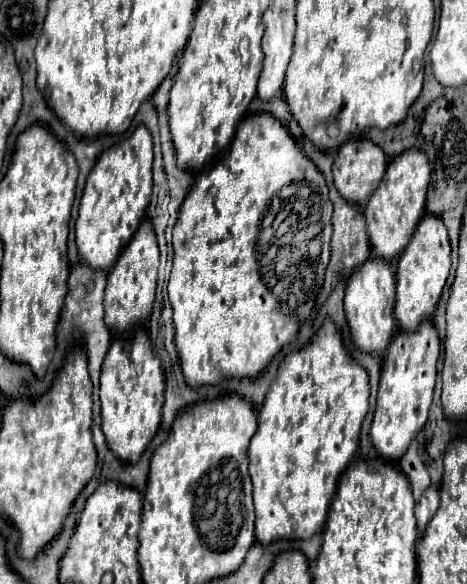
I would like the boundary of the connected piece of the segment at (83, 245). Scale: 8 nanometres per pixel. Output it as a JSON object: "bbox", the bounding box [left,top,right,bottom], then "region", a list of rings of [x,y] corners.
{"bbox":[76,125,152,269],"region":[[[144,125],[122,143],[106,149],[90,171],[76,219],[76,245],[80,257],[92,269],[112,269],[122,249],[146,217],[152,195],[152,135]]]}

